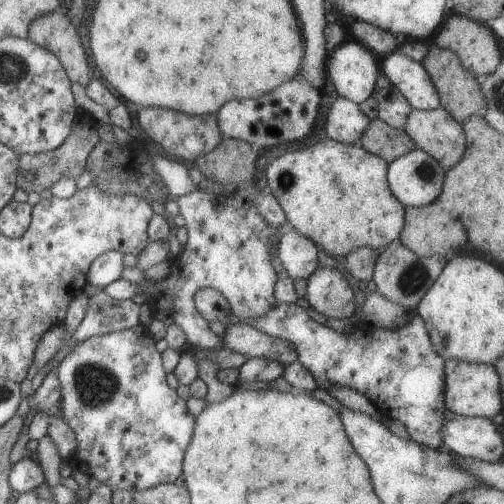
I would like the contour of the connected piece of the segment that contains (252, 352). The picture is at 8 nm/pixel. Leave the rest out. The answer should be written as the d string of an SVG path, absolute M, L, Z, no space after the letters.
M234 323L228 325L224 336L221 336L225 348L233 352L240 352L253 357L265 357L277 361L285 367L297 361L298 354L294 344L266 335L248 323Z

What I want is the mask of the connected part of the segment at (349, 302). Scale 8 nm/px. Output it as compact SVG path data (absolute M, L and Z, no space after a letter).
M319 267L307 279L304 304L330 319L348 318L356 312L352 286L337 268Z

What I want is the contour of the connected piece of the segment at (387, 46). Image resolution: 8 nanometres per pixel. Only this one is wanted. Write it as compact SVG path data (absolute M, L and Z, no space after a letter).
M356 19L350 24L350 30L358 43L361 43L379 58L389 56L399 48L396 35L366 22Z

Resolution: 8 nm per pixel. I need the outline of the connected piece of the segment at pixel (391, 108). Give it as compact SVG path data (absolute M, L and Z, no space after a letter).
M379 74L373 96L378 101L379 118L392 128L405 130L406 120L413 109L384 74Z

